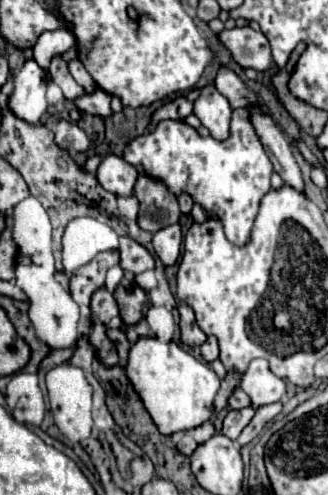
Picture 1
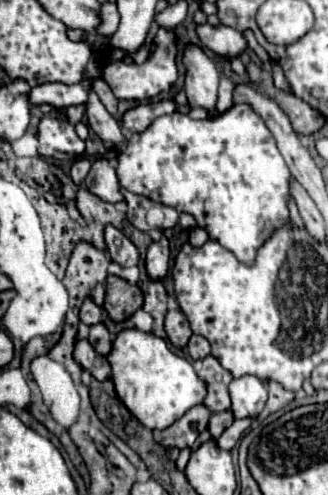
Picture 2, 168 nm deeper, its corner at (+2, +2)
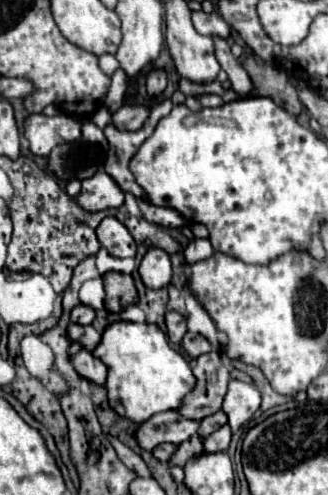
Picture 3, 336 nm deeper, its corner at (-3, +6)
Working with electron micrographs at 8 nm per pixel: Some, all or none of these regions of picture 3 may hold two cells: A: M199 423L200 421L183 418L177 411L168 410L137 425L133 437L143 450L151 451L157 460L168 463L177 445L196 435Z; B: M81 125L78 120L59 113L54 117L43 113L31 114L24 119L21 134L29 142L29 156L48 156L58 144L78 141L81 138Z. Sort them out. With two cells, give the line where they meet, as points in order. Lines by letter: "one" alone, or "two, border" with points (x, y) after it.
A: two, border (176, 445), (163, 442), (149, 450)
B: one

